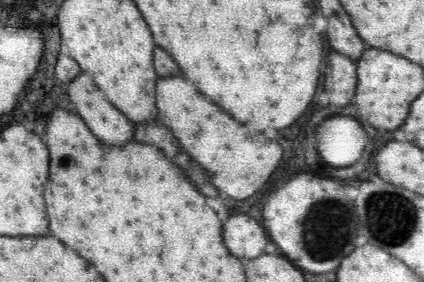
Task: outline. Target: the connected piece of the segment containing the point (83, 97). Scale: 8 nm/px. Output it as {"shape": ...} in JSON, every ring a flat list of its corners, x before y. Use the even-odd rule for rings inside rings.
{"shape":[[80,72,68,85,68,102,92,129,100,141,120,145,132,139,132,123,107,97,97,89,90,75]]}

